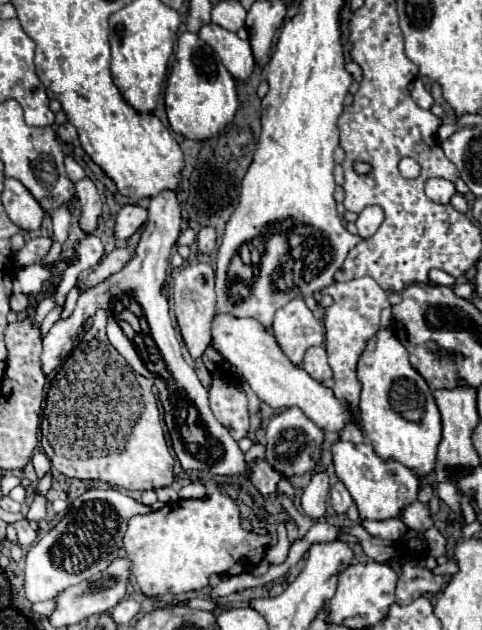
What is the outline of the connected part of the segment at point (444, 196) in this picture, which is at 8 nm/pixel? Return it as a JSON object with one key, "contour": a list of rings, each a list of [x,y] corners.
{"contour":[[[430,178],[430,180],[426,180],[424,190],[426,190],[426,196],[432,202],[436,202],[436,204],[448,204],[450,198],[456,194],[454,184],[444,180],[444,178]]]}

